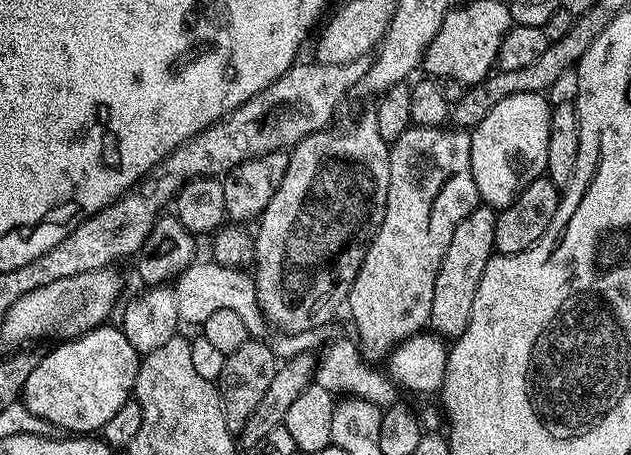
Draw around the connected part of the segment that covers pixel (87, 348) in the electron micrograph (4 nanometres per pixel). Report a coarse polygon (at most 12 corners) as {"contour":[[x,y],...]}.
{"contour":[[102,324],[41,354],[23,403],[73,436],[130,401],[141,358]]}

